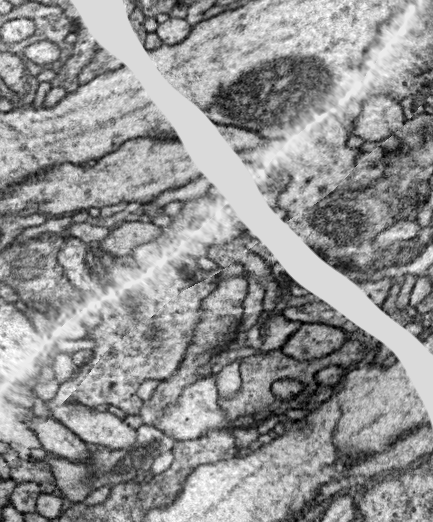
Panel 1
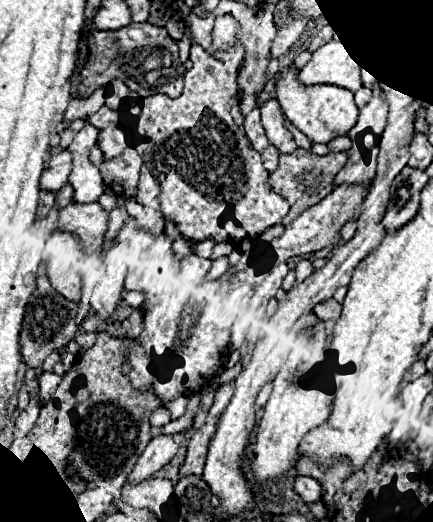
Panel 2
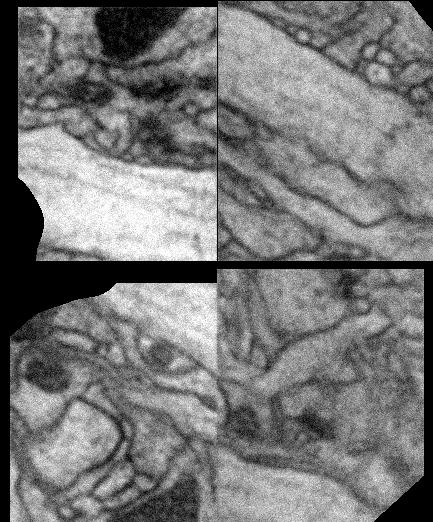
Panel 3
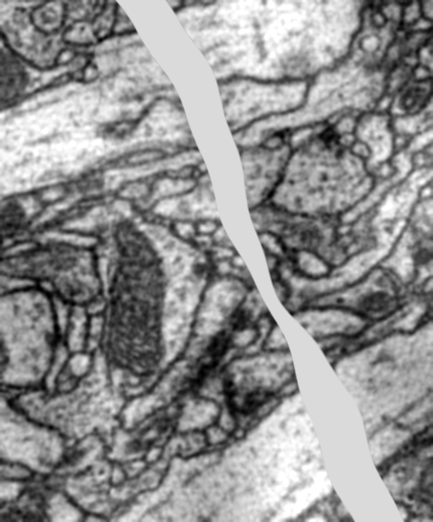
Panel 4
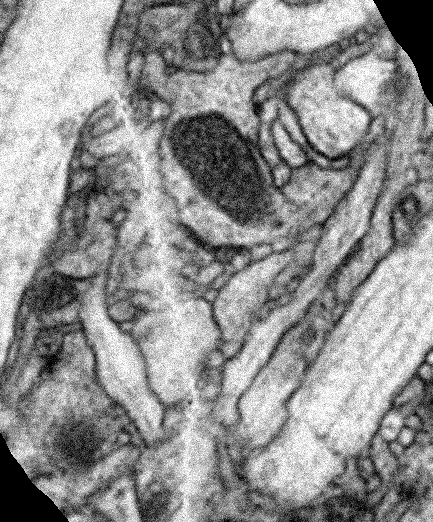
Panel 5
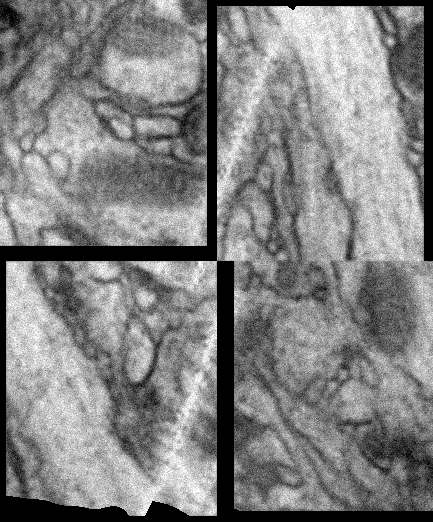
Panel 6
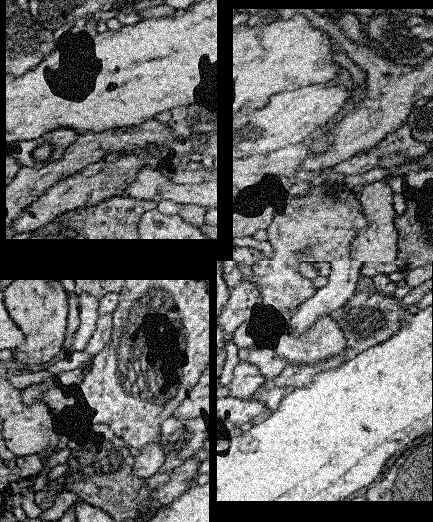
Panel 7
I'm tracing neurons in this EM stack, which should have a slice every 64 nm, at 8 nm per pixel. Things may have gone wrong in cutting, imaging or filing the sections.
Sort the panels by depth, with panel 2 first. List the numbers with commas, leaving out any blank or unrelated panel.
2, 7, 5, 3, 4, 6, 1

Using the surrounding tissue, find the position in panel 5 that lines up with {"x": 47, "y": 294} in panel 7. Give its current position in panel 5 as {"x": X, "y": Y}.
{"x": 334, "y": 142}

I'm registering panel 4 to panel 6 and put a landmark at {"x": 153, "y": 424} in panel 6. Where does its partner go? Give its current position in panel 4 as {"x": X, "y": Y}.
{"x": 405, "y": 296}

